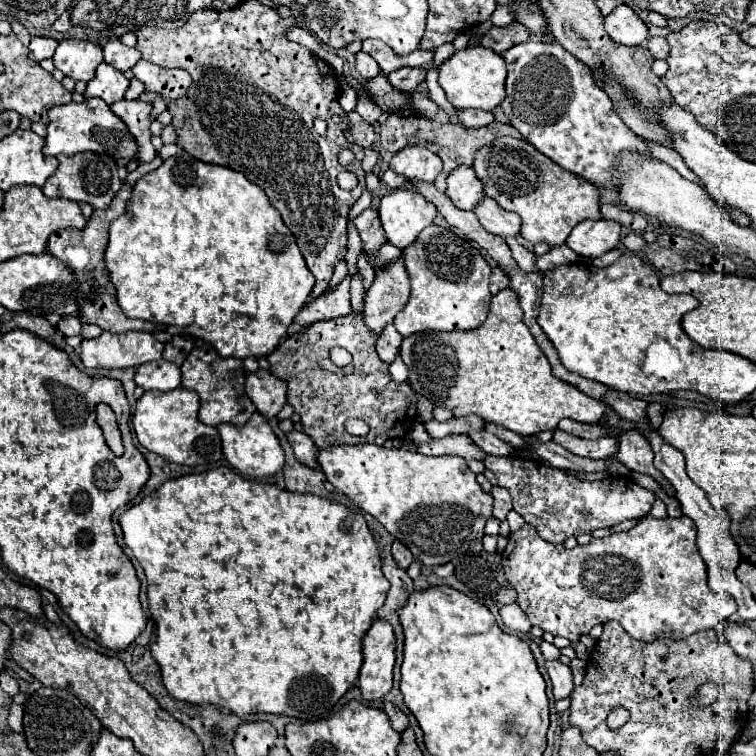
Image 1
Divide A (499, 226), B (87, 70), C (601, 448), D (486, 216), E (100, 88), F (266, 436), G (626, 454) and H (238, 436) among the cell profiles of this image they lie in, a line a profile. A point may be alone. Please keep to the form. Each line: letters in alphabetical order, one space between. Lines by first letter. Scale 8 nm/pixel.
A D
B
C
E
F H
G

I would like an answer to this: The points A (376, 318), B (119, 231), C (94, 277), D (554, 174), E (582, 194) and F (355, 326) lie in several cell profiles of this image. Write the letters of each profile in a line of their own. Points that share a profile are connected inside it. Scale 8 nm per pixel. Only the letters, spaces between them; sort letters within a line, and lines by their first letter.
A
B
C
D E
F

